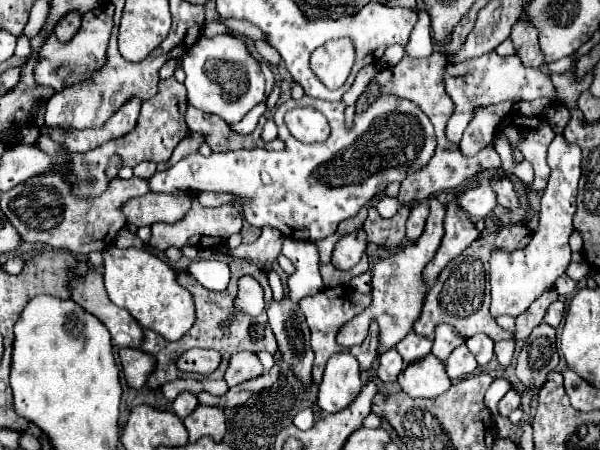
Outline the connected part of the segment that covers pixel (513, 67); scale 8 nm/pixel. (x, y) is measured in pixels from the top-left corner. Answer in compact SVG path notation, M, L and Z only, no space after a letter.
M489 51L481 57L447 65L445 71L443 71L443 79L445 79L447 93L455 95L455 105L457 105L457 115L459 115L459 127L452 126L452 115L446 125L445 134L451 142L452 128L459 129L459 137L457 137L457 143L459 143L463 131L467 129L467 125L471 123L471 119L475 115L475 109L479 109L479 107L503 103L507 99L533 101L533 99L539 99L539 97L547 97L551 101L557 101L557 91L551 83L549 73L539 69L539 67L531 69L531 67L521 65L521 59L517 55L501 57L495 51Z

